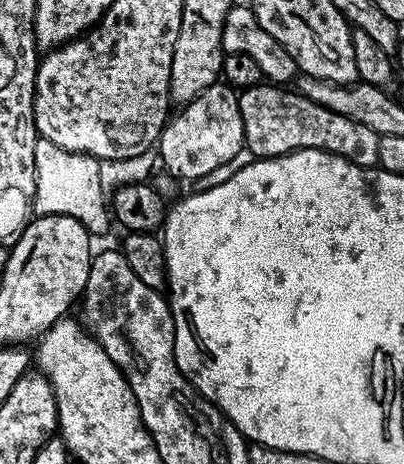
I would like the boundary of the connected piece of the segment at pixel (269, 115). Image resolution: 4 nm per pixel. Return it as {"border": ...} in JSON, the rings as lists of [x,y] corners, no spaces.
{"border":[[[261,84],[247,86],[245,90],[239,91],[244,144],[252,153],[253,159],[282,156],[302,148],[318,148],[342,156],[365,168],[377,165],[380,135],[374,132],[374,128],[366,128],[366,124],[358,124],[358,120],[350,120],[350,116],[330,112],[330,108],[322,108],[322,104],[314,104],[314,100],[310,100],[304,94],[288,89],[290,88],[285,88],[280,84]]]}

